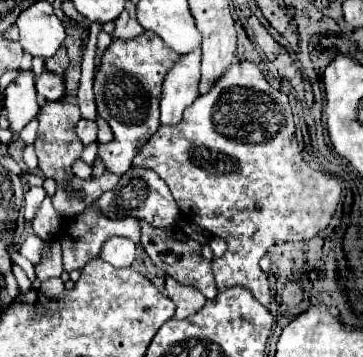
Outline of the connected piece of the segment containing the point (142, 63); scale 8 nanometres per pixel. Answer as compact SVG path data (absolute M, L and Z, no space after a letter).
M148 30L136 40L128 40L124 44L120 44L120 40L112 40L110 48L104 52L102 66L94 78L94 94L98 116L102 116L114 132L112 142L98 144L98 158L104 162L108 172L118 176L126 174L136 152L140 152L140 148L158 130L160 86L168 68L176 60L178 54L172 52L160 36Z

